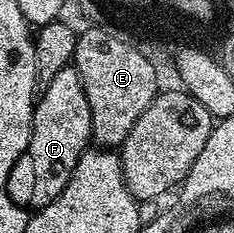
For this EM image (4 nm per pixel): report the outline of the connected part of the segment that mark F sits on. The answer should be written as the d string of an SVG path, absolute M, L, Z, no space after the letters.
M67 65L40 91L33 108L33 127L27 151L27 163L33 169L33 198L37 204L50 202L71 180L75 164L90 145L91 108L87 104L87 92L79 80L79 72Z

